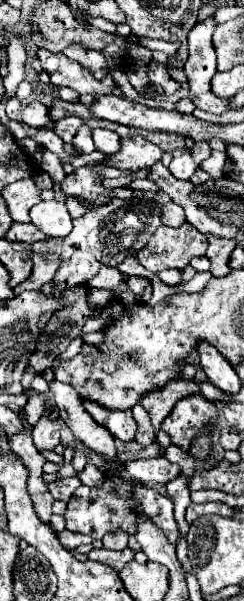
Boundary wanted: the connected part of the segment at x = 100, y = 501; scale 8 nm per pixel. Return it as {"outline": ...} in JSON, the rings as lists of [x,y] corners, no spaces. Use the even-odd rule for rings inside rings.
{"outline":[[[104,482],[104,486],[94,486],[94,488],[88,488],[88,486],[80,486],[78,490],[74,490],[68,506],[66,506],[66,528],[72,530],[72,532],[80,532],[80,534],[88,534],[92,536],[94,540],[102,540],[102,536],[106,532],[112,532],[116,528],[122,528],[126,530],[128,534],[134,534],[136,532],[136,516],[132,514],[134,506],[132,502],[120,498],[110,482]]]}

